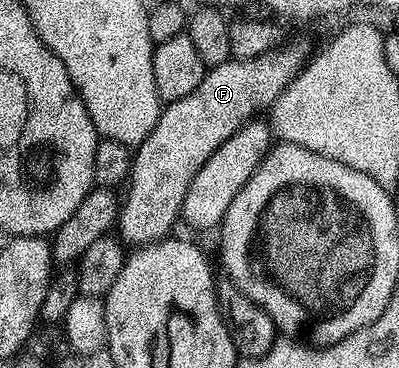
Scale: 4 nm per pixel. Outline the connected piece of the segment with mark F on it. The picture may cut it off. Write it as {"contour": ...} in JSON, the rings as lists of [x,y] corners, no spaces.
{"contour":[[[290,40],[257,58],[232,58],[221,66],[207,68],[192,93],[160,111],[153,130],[131,157],[131,174],[125,184],[127,197],[122,197],[117,221],[117,236],[124,245],[153,244],[172,235],[171,227],[180,223],[185,194],[189,194],[197,170],[241,126],[266,113],[312,55],[309,41]]]}

